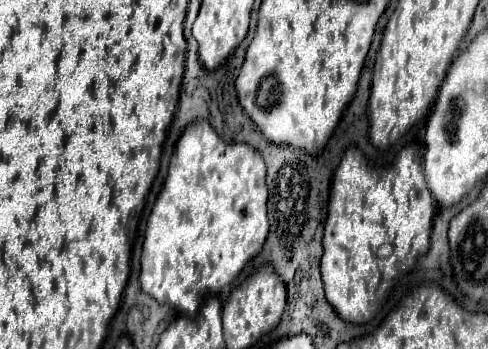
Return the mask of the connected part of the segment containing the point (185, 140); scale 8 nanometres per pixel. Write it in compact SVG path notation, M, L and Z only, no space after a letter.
M206 119L192 123L176 143L166 181L146 225L140 257L142 291L158 303L172 305L186 317L196 315L200 295L220 293L220 289L230 285L242 267L262 249L270 227L266 201L266 163L260 151L244 143L224 143Z

